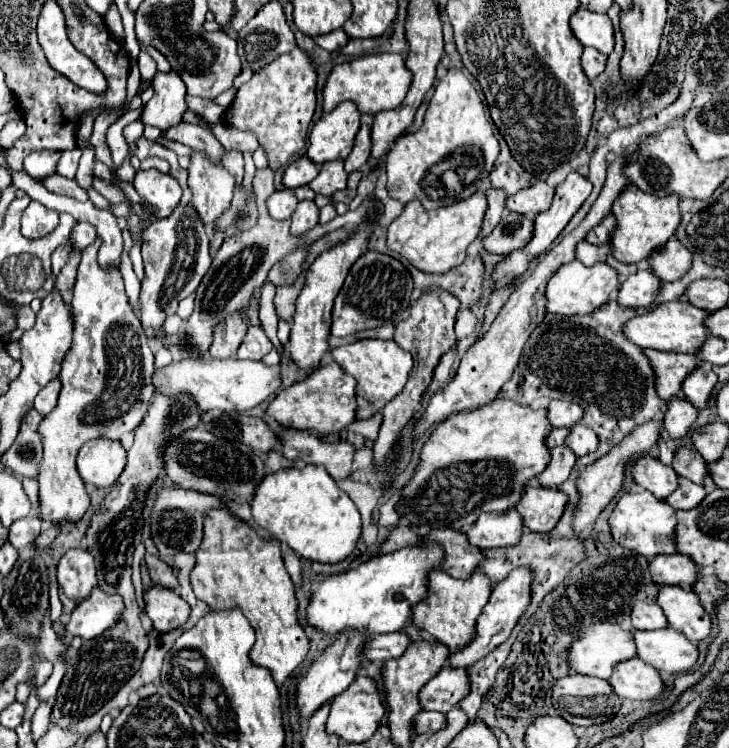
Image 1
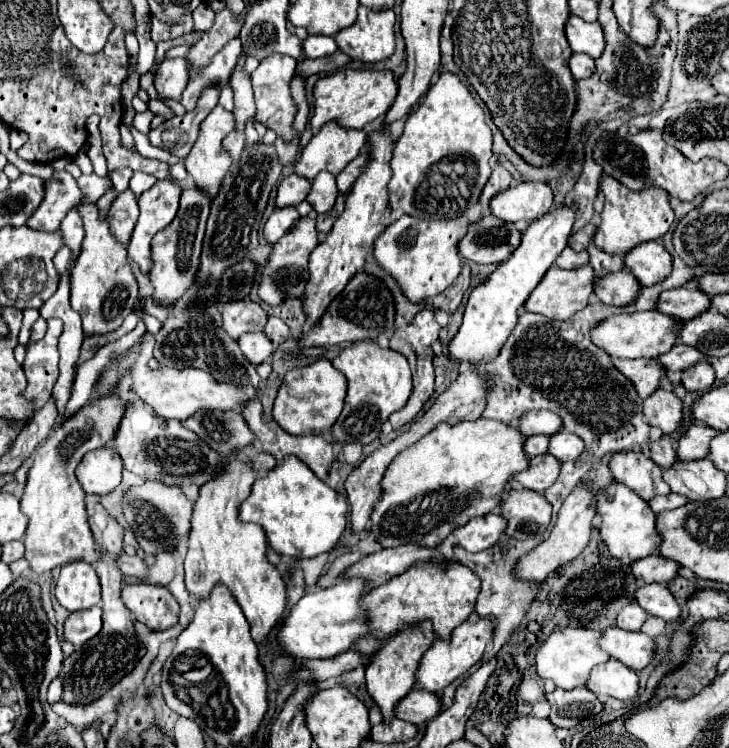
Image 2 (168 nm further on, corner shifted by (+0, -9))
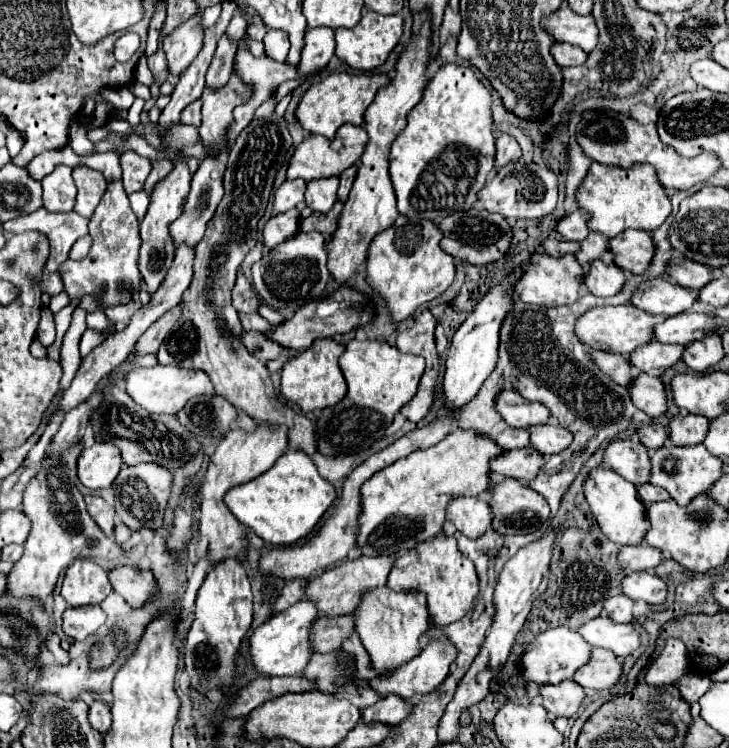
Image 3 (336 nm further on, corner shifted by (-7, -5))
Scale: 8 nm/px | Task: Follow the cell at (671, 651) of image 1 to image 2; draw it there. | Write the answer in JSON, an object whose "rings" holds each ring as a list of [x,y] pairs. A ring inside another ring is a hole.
{"rings":[[[610,625],[600,633],[598,645],[616,661],[638,671],[650,663],[654,655],[654,639],[642,631],[624,631],[616,625]]]}

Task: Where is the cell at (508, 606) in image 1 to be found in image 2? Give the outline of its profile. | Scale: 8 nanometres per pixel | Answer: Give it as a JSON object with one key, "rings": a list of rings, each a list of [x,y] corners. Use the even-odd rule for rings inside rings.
{"rings":[[[472,613],[468,621],[464,621],[452,631],[448,641],[434,639],[432,647],[422,655],[418,663],[418,669],[414,675],[414,689],[426,689],[430,693],[440,695],[444,687],[448,687],[454,679],[464,675],[472,665],[476,665],[482,659],[488,639],[492,639],[492,619],[476,619],[476,615]]]}

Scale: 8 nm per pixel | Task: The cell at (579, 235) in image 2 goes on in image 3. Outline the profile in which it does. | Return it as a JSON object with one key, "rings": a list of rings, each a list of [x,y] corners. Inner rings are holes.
{"rings":[[[579,209],[579,211],[563,217],[563,219],[559,221],[559,225],[557,225],[557,231],[559,231],[565,239],[569,239],[569,241],[581,243],[581,241],[587,237],[587,233],[589,233],[587,223],[589,223],[587,211]]]}

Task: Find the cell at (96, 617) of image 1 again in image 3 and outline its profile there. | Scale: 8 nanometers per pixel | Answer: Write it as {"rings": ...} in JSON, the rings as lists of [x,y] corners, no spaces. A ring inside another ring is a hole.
{"rings":[[[85,605],[85,607],[69,607],[63,613],[63,631],[67,637],[75,641],[85,641],[93,635],[101,625],[105,625],[105,611],[101,605]]]}

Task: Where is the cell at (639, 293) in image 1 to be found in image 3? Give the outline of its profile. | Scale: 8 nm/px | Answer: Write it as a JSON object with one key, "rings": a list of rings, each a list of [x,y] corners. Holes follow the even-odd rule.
{"rings":[[[601,259],[593,261],[585,275],[587,289],[597,297],[617,295],[623,289],[623,283],[625,283],[625,271],[621,267],[615,267],[615,263],[607,265]]]}

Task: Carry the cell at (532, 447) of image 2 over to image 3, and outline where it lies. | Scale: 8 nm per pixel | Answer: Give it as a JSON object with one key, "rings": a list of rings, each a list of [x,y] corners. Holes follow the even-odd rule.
{"rings":[[[505,429],[503,433],[499,433],[495,437],[497,445],[501,445],[503,449],[515,449],[515,447],[507,447],[507,445],[525,445],[529,447],[531,441],[529,441],[529,431],[527,429]]]}

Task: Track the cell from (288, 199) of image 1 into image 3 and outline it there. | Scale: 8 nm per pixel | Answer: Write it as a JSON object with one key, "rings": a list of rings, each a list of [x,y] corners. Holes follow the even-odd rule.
{"rings":[[[291,209],[291,211],[285,211],[285,213],[279,213],[279,215],[273,215],[265,227],[263,227],[263,243],[273,249],[275,245],[283,243],[285,239],[293,237],[297,231],[299,231],[299,211],[297,209]]]}

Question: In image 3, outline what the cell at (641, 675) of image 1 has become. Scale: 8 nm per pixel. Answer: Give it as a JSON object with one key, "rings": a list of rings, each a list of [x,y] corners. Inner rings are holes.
{"rings":[[[593,647],[591,661],[575,673],[575,681],[585,689],[611,689],[621,683],[623,663],[615,657],[613,651]]]}

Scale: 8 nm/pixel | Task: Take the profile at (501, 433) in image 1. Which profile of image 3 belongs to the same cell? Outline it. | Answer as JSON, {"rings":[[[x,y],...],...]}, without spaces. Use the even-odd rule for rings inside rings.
{"rings":[[[455,427],[443,441],[429,449],[417,449],[411,455],[395,461],[391,467],[375,473],[361,487],[363,497],[363,513],[359,519],[359,535],[357,545],[363,549],[363,555],[403,555],[411,551],[415,545],[433,539],[443,533],[443,523],[447,519],[447,503],[457,497],[475,497],[489,491],[489,463],[491,459],[503,455],[505,451],[487,435],[477,433],[475,429]]]}

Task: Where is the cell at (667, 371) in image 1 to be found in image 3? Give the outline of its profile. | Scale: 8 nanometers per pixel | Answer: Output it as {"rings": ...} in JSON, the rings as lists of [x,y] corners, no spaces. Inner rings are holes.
{"rings":[[[593,351],[593,361],[597,363],[597,367],[609,375],[615,383],[621,383],[625,387],[631,385],[631,379],[635,379],[635,371],[631,371],[631,365],[627,363],[627,359],[623,355],[615,355],[615,353],[607,353],[607,351]]]}

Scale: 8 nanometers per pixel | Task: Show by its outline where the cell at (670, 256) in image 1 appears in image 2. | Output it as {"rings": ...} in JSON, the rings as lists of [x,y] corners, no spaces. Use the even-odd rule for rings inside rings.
{"rings":[[[660,241],[640,243],[624,255],[624,265],[640,285],[654,285],[672,271],[672,257]]]}

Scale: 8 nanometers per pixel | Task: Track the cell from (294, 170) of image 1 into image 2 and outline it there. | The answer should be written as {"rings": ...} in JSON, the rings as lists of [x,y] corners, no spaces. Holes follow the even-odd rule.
{"rings":[[[288,175],[286,179],[282,179],[282,183],[276,189],[276,207],[296,207],[298,203],[302,203],[310,191],[310,181],[300,179],[298,175]]]}

